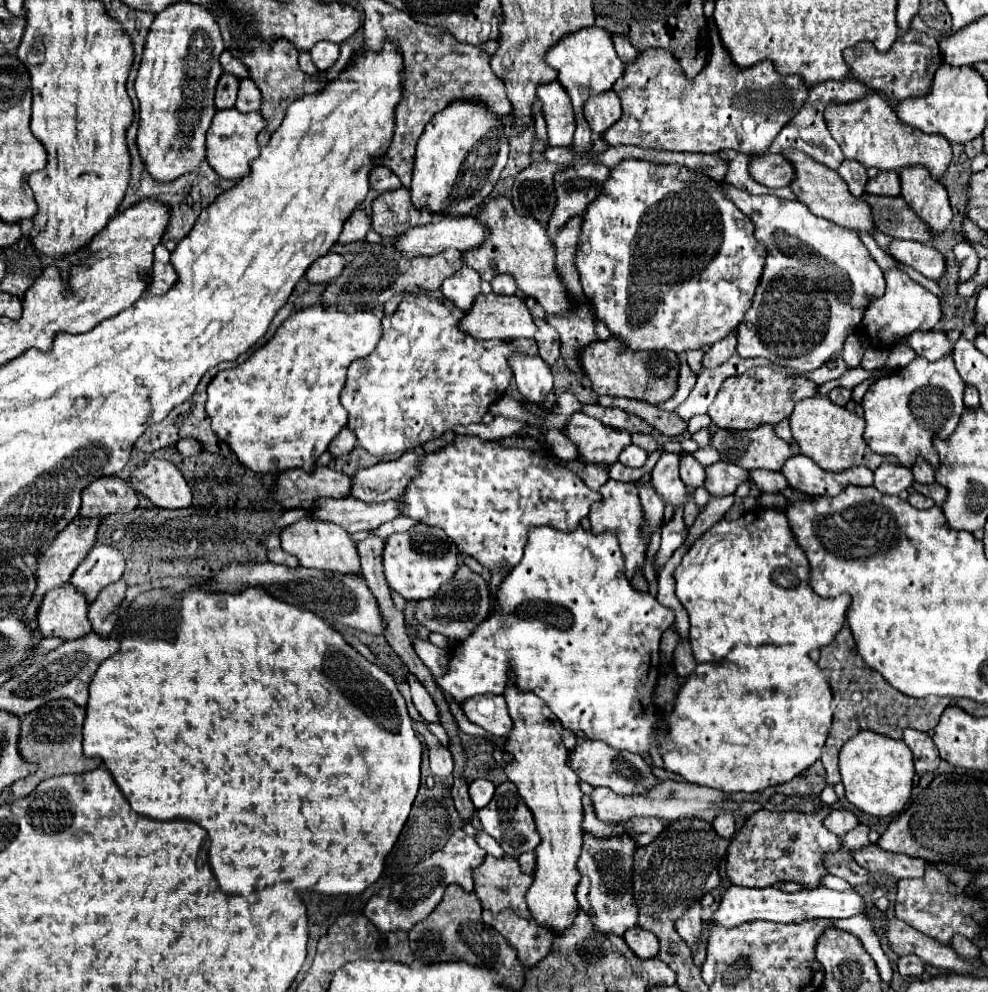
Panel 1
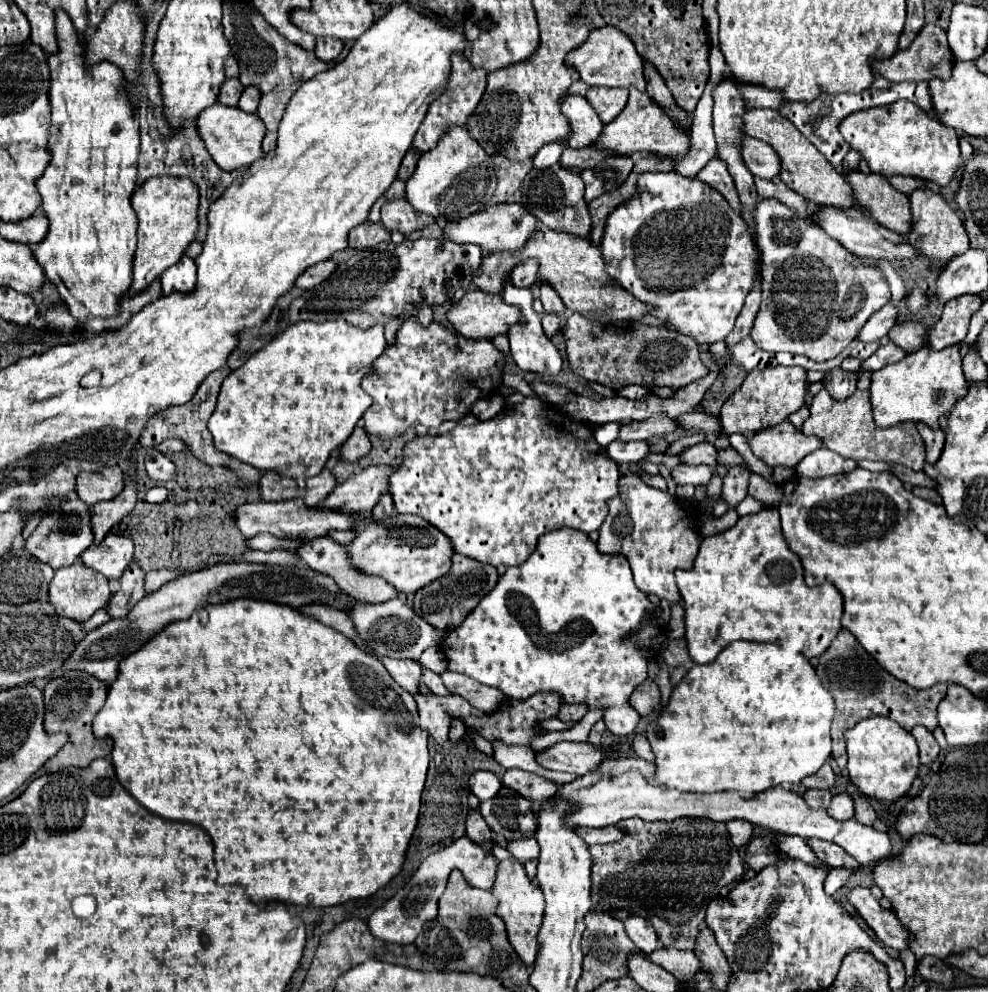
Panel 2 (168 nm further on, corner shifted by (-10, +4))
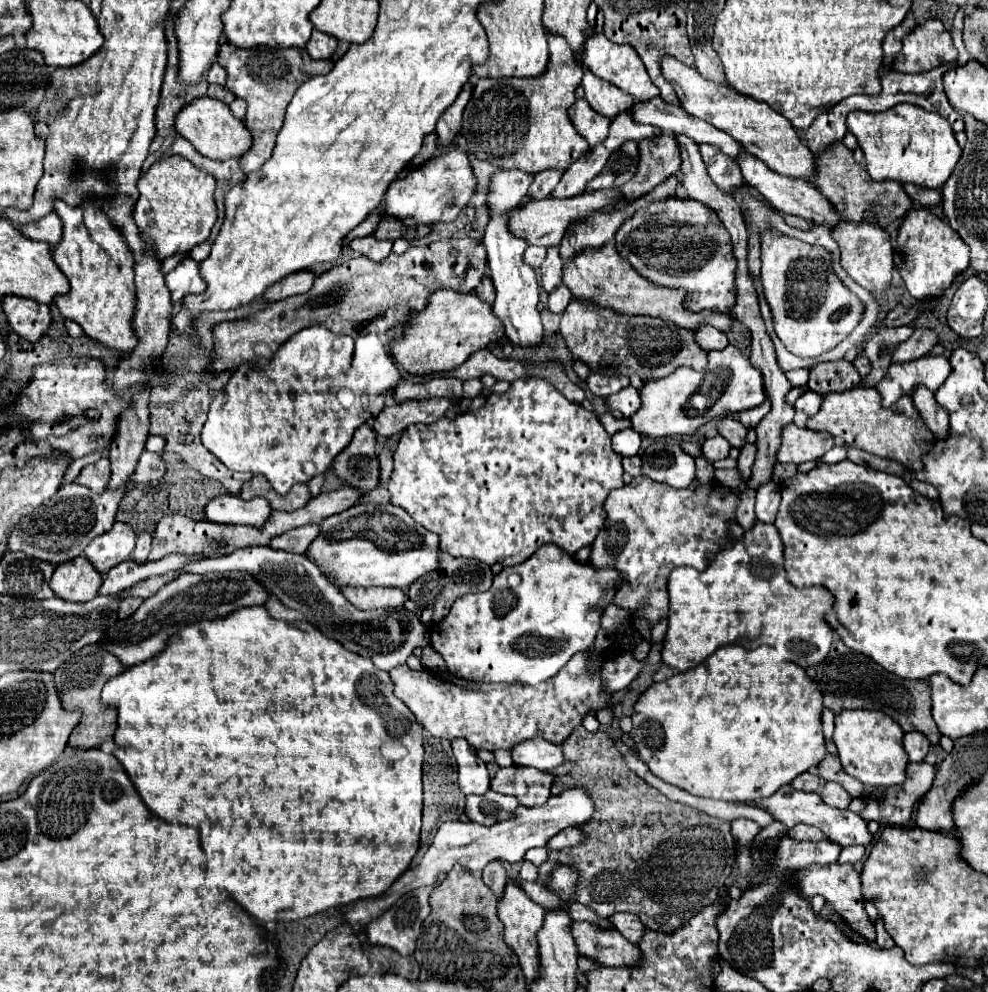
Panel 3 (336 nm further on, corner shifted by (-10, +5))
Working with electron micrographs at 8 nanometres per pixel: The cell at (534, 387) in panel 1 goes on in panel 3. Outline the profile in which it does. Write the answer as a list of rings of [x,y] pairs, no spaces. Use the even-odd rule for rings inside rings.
[[[500,169],[490,177],[488,199],[486,199],[490,209],[490,219],[486,223],[484,239],[482,239],[486,247],[490,277],[496,287],[496,303],[492,305],[494,315],[504,323],[506,337],[518,345],[536,345],[542,339],[542,331],[544,331],[540,313],[536,309],[540,301],[536,275],[534,275],[534,269],[530,269],[530,265],[526,265],[524,261],[524,251],[528,243],[510,231],[510,211],[520,207],[532,179],[534,175],[522,173],[518,169]]]

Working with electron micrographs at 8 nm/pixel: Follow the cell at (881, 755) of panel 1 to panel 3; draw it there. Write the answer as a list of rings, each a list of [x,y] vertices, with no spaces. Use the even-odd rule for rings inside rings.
[[[848,709],[836,715],[834,719],[834,745],[838,747],[838,755],[842,761],[842,767],[848,775],[860,779],[866,787],[888,787],[888,785],[900,785],[906,779],[906,763],[908,755],[902,747],[904,731],[900,725],[888,717],[882,711],[870,711],[870,709]]]

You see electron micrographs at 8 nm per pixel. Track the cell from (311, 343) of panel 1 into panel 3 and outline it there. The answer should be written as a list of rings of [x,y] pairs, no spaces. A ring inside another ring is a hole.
[[[324,325],[302,329],[290,337],[274,353],[266,371],[252,371],[250,367],[238,367],[228,385],[216,393],[208,419],[202,429],[204,447],[220,459],[232,471],[250,471],[254,475],[266,475],[278,495],[286,495],[292,485],[306,483],[310,477],[302,465],[306,461],[316,463],[316,473],[324,473],[334,457],[348,445],[356,427],[366,423],[384,409],[386,397],[400,381],[400,373],[388,351],[376,333],[368,333],[354,341],[346,335],[336,335]]]

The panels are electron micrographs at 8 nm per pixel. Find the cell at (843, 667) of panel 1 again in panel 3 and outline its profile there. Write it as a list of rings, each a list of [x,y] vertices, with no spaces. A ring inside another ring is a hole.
[[[840,639],[832,643],[832,649],[828,655],[838,655],[838,657],[826,657],[818,665],[818,675],[816,675],[816,685],[822,691],[826,707],[830,707],[834,713],[840,713],[842,709],[884,711],[894,721],[898,721],[906,733],[922,731],[932,745],[938,745],[942,733],[938,731],[932,719],[930,687],[926,681],[910,681],[910,679],[902,679],[892,673],[886,673],[878,663],[874,663],[872,659],[868,659],[866,655],[858,651],[848,649]]]

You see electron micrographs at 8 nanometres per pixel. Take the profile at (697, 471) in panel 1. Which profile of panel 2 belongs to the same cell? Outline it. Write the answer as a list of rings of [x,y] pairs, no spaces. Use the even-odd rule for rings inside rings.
[[[676,466],[672,470],[672,478],[676,484],[692,484],[692,486],[704,486],[712,480],[714,468],[712,466]]]

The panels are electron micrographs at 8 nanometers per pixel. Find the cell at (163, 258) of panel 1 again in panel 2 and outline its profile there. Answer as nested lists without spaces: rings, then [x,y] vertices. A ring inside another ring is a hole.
[[[184,254],[174,266],[166,268],[164,274],[160,276],[162,282],[162,292],[172,294],[172,292],[188,292],[196,284],[196,266],[190,256]]]

